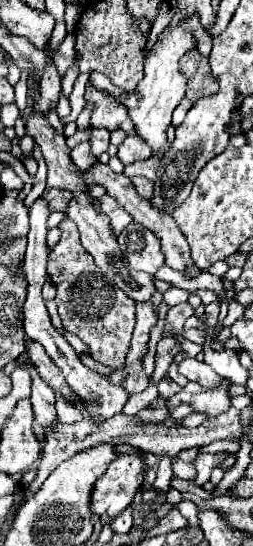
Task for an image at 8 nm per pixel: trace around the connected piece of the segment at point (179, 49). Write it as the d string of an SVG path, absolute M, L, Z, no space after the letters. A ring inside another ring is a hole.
M181 22L175 28L167 28L157 44L153 46L151 54L145 61L145 76L143 80L137 84L137 90L133 90L131 94L125 96L111 96L115 102L127 106L129 118L135 124L135 134L151 148L151 156L157 156L161 148L167 146L167 128L171 126L171 114L173 110L179 106L179 102L185 96L185 76L179 72L179 58L195 48L197 40L193 38L191 32L181 28Z

